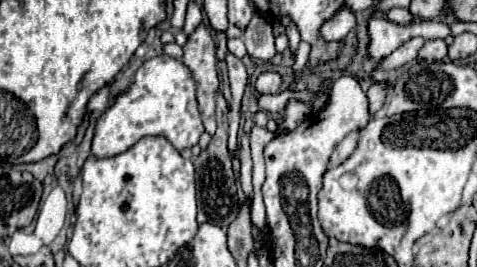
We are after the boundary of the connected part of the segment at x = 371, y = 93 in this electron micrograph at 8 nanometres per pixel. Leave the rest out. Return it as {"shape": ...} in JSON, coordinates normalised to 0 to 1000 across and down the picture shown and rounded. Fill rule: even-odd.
{"shape":[[[782,315],[782,322],[769,337],[769,367],[774,367],[774,419],[778,419],[778,427],[786,427],[786,419],[807,390],[811,345],[816,345],[816,330],[811,330],[807,315]]]}

